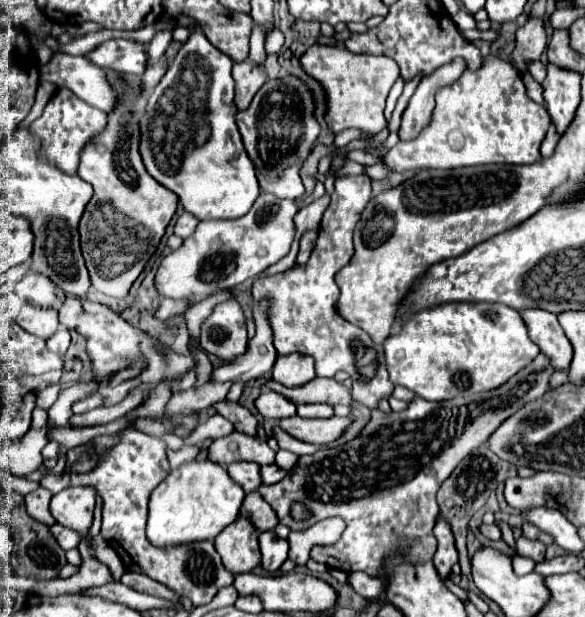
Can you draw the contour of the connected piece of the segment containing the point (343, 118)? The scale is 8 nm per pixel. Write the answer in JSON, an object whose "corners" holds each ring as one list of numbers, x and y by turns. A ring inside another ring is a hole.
{"corners":[[315,44,300,59,304,72,320,82,326,92,326,124,332,134,346,128,358,128,368,134,378,134,386,128,384,104,390,88,400,76,400,68,388,56,354,54,346,48]]}

